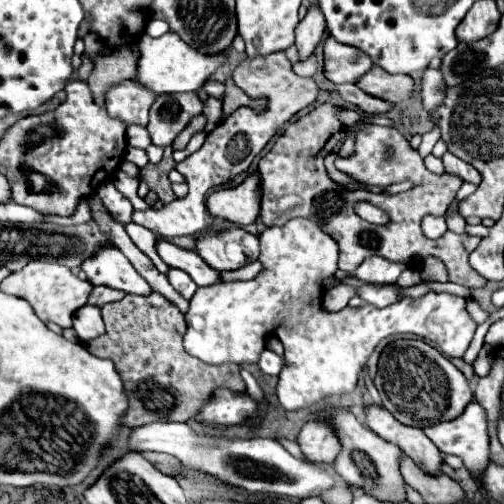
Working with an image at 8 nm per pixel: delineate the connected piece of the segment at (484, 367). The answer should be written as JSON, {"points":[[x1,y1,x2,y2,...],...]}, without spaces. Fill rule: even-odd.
{"points":[[487,344,481,348,477,360,473,362,473,370,475,370,477,376,487,376,489,374,489,368,491,368,491,352,493,352,493,348,487,346]]}

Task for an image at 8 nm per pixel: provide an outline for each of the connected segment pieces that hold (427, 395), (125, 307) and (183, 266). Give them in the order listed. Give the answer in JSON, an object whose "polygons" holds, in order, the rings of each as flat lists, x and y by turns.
{"polygons":[[[393,340,379,356,379,372,375,376,383,406,407,426,425,428,441,420,457,418,473,400,465,376,439,350,423,340]],[[127,294,123,300,101,308,105,334,83,344,93,356,113,360,129,396,129,410,123,418,127,428,153,422,189,422,213,398,215,388,245,392,245,382,235,364,205,364,183,350,185,318,181,310,161,294]],[[157,240,157,252,169,266,187,272,197,282,197,286,211,286,211,284,221,282,221,274,217,270,211,270,201,260,201,256,191,250,177,248,175,244,167,240]]]}

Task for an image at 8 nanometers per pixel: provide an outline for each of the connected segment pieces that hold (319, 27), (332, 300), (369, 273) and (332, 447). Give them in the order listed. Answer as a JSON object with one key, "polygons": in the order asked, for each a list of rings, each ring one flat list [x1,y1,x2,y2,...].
{"polygons":[[[311,6,307,16,297,26,295,46,299,50,299,60,307,60,315,52,317,44,323,38,323,32,325,32,325,18,317,6]],[[340,284,325,292,322,298,322,308,326,311,337,312,348,305,349,300,357,295,349,285]],[[371,256,367,260,361,262,359,268,355,268,355,272,343,272,337,270,337,278,357,278,361,282,369,282,369,284,393,284,397,282,399,274,405,270,405,264,393,264,381,256]],[[321,420,305,422,297,436,297,444,299,444,301,452,305,454,307,462,315,462,315,464,317,462,331,464,341,450,337,436]]]}

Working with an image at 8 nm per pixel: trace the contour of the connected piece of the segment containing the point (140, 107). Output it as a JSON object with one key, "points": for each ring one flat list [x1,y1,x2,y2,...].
{"points":[[125,80,123,84,107,92,107,112,113,118,123,120,127,126,129,124,147,126,147,112,153,102,155,94,147,92,139,84,133,84,131,80]]}

